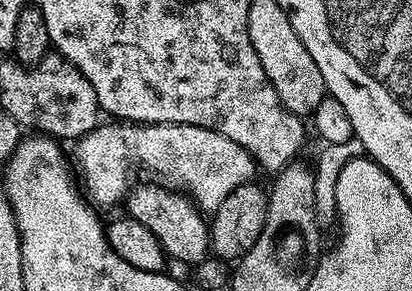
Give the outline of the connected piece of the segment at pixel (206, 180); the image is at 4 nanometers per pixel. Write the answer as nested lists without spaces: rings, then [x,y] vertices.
[[[171,124],[104,125],[78,139],[76,162],[74,158],[75,173],[82,179],[87,197],[100,208],[121,205],[127,199],[136,169],[153,174],[159,185],[179,188],[204,212],[216,211],[234,188],[253,181],[258,174],[246,148],[213,130]]]

